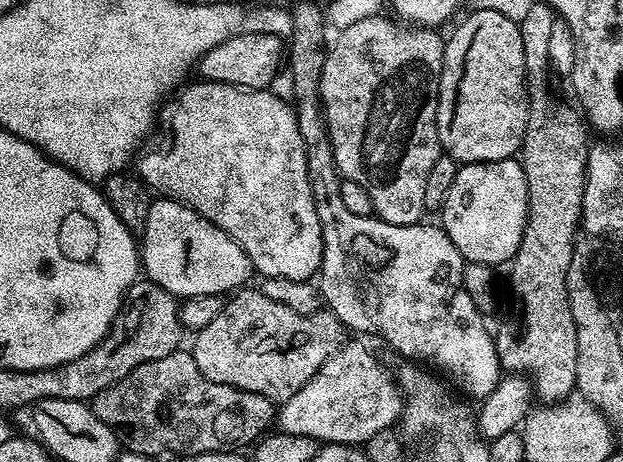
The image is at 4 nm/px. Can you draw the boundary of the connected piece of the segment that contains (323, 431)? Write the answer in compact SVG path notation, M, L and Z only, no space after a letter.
M348 342L339 345L338 351L318 369L308 380L308 384L304 384L304 388L300 388L300 392L296 392L288 401L281 403L276 414L276 422L281 433L312 436L320 444L352 446L366 443L369 438L376 436L376 432L391 429L399 421L404 400L395 381L391 375L390 378L386 375L377 360L366 351L364 343Z

